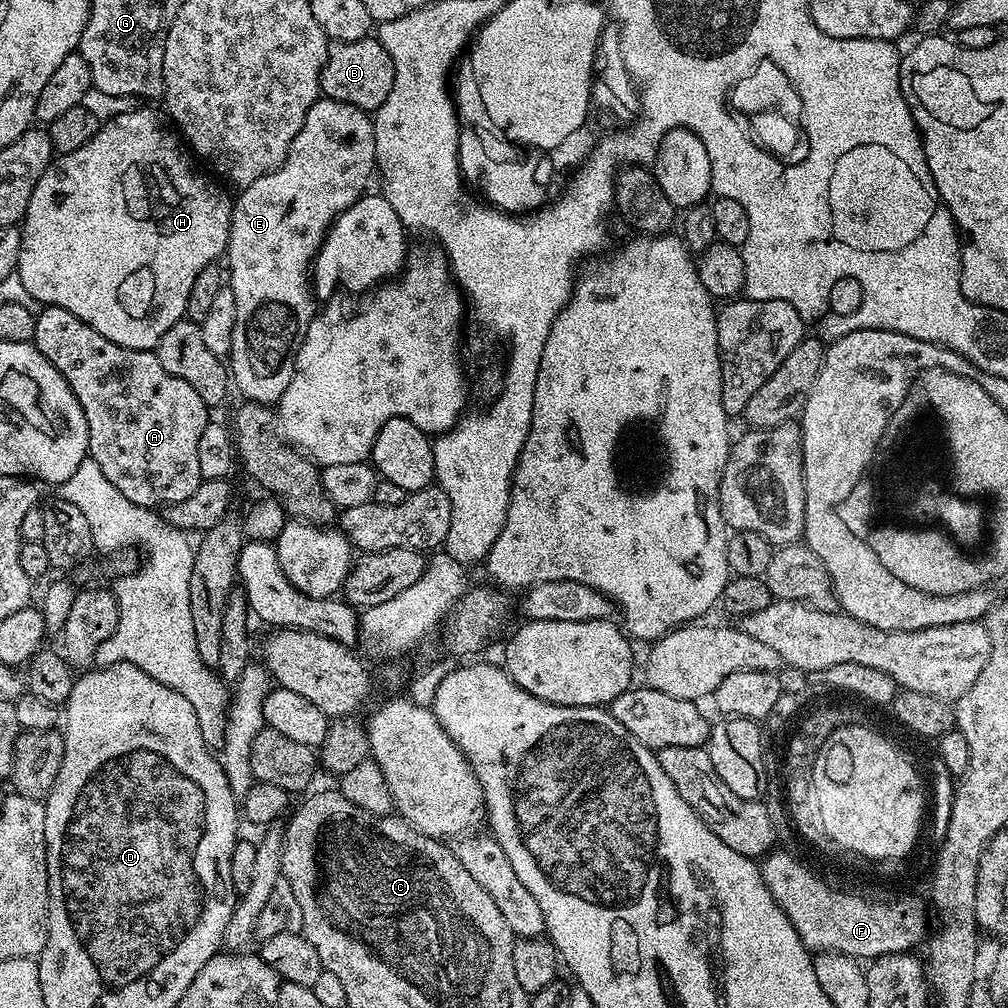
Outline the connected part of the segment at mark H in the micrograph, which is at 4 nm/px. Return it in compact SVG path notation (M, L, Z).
M137 106L126 114L118 114L114 118L103 121L98 134L94 134L94 138L90 138L86 146L65 156L57 155L52 163L46 166L42 178L38 178L38 186L34 186L34 194L30 194L30 206L26 206L26 214L19 225L20 257L16 267L16 272L22 278L22 286L26 286L27 292L34 294L40 305L70 310L74 318L98 330L102 338L110 338L110 342L123 348L143 352L155 350L162 334L166 334L166 330L170 330L174 322L185 319L190 302L190 290L194 287L194 278L198 278L198 274L202 274L206 266L217 263L227 253L234 203L233 197L231 195L228 197L215 184L217 181L211 175L203 176L192 165L193 157L182 147L181 137L169 127L165 117L163 115L160 117L158 113L151 112L148 108L151 107Z

